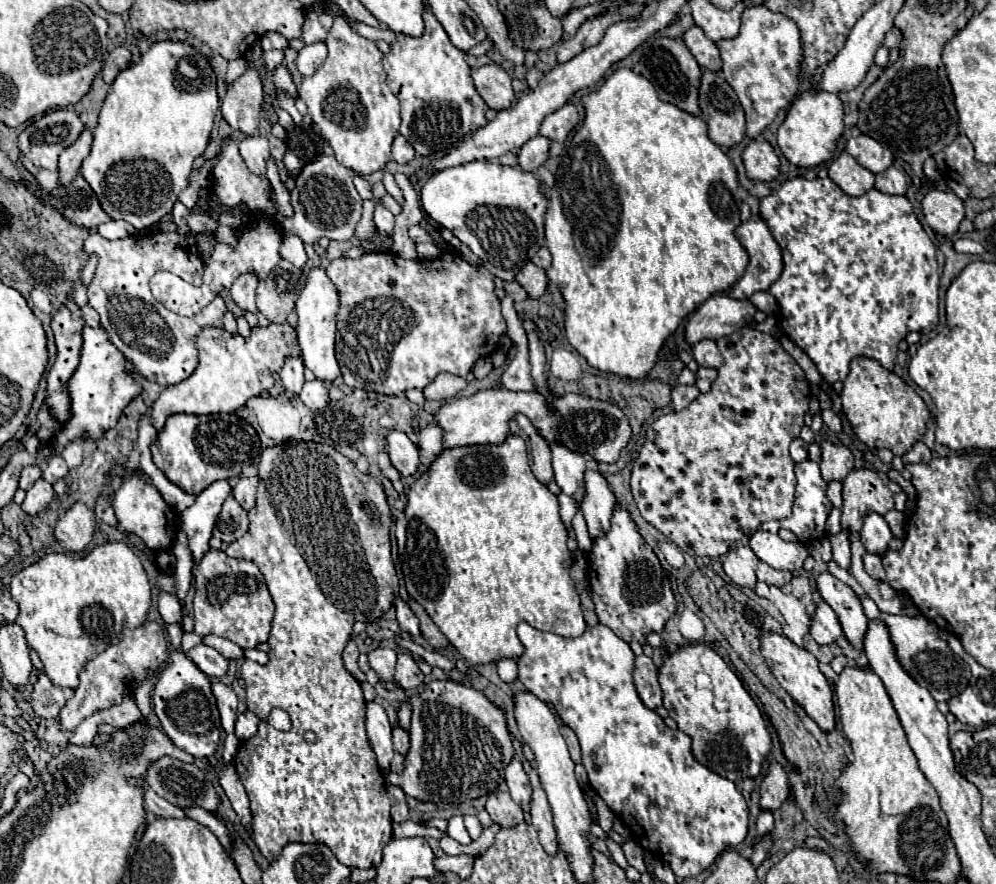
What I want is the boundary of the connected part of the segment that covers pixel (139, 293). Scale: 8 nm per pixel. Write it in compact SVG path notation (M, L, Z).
M91 232L85 240L85 252L99 256L99 264L87 288L87 296L89 304L99 312L101 324L109 332L113 344L127 356L127 360L133 362L137 372L149 382L173 386L189 378L199 364L197 334L207 326L223 328L223 316L227 312L225 302L217 296L197 316L181 318L163 308L153 298L149 290L149 278L159 270L167 270L173 274L177 274L179 270L179 276L185 282L199 286L203 262L199 258L193 236L161 232L159 242L153 236L127 236L111 242L97 232Z

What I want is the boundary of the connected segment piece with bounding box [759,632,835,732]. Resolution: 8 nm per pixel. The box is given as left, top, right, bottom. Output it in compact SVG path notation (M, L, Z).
M763 632L761 638L759 638L759 648L761 648L761 654L765 656L765 662L771 668L773 676L787 690L787 694L797 704L803 706L807 716L811 716L819 724L819 728L823 728L825 732L833 730L835 728L833 692L831 692L831 686L829 686L827 678L819 670L817 658L809 650L791 642L787 636L781 636L781 634L775 634L775 632Z

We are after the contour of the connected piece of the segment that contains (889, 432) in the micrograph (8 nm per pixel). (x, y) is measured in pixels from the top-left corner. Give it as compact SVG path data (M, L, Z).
M859 356L851 360L849 376L843 380L841 402L855 436L869 448L889 448L893 454L903 456L925 434L929 408L923 398L873 358Z

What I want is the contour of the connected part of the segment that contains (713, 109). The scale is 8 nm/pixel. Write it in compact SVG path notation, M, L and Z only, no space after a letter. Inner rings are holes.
M703 72L699 88L701 118L709 126L709 138L721 148L733 148L745 136L745 112L733 88L717 72Z

